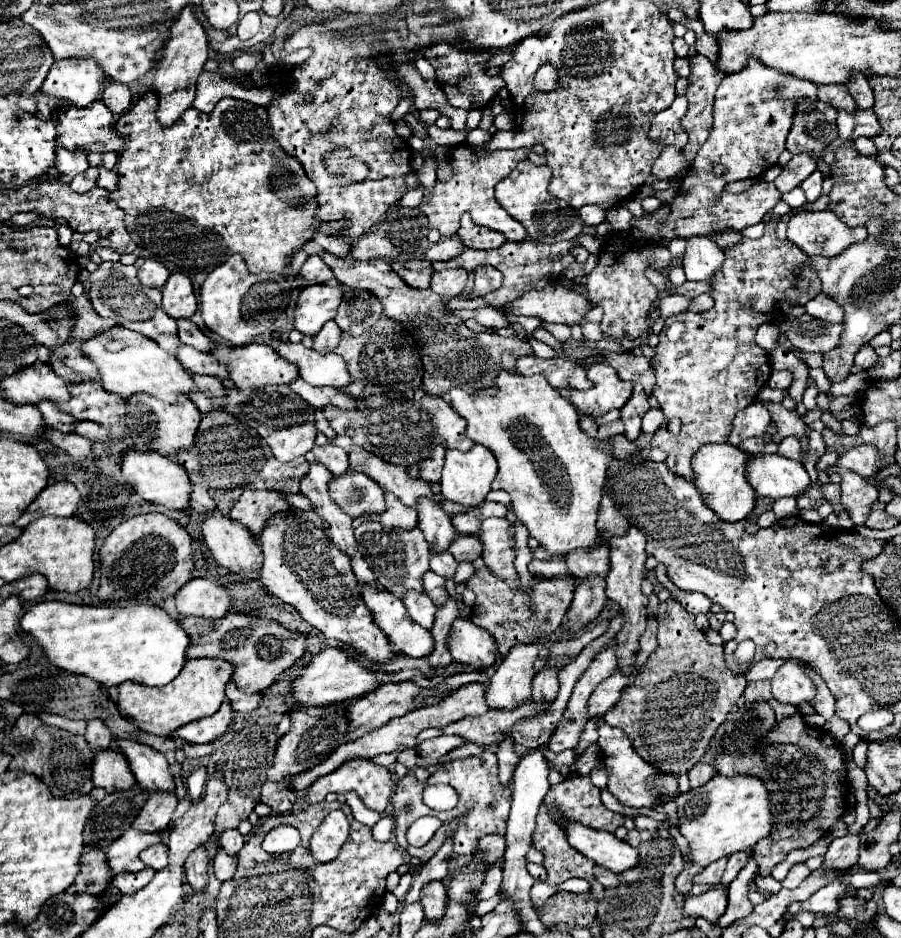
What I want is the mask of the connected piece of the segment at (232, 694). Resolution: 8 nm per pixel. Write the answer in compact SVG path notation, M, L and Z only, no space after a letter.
M232 681L226 685L226 699L230 701L232 709L240 711L240 713L248 713L248 711L260 707L260 703L262 703L262 695L260 693L248 695L248 693L240 691L236 685L232 685Z

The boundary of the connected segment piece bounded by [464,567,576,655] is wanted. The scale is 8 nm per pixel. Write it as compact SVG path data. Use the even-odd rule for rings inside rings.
M488 567L478 569L464 583L466 583L466 589L476 593L476 603L472 607L470 621L492 633L500 655L506 655L510 651L510 647L514 647L516 643L534 643L534 641L544 639L550 633L554 633L566 617L566 611L572 603L572 595L574 595L574 587L576 587L576 581L570 575L564 579L532 577L528 591L524 591L522 587L516 587L516 591L514 591L510 587L510 583L504 583L504 579L500 579L498 575L492 575L492 571L488 571Z

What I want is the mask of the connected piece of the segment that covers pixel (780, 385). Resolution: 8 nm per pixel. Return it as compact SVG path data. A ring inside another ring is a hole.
M772 371L768 379L770 389L788 389L792 383L792 373L790 371Z

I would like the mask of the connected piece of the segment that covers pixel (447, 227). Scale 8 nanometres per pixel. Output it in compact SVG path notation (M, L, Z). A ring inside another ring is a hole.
M456 145L452 149L452 179L448 183L436 183L432 193L424 191L424 199L420 203L420 211L428 217L430 227L438 229L442 237L454 237L458 231L458 219L464 211L468 211L474 219L476 225L500 231L506 241L520 243L526 239L526 231L522 223L512 219L496 201L494 197L494 185L502 181L520 159L526 159L526 149L516 149L516 151L494 151L484 157L474 157L472 149L468 145Z

